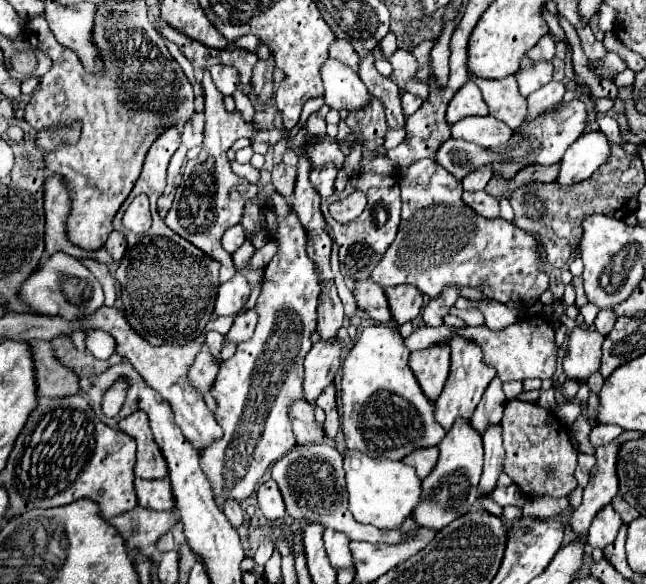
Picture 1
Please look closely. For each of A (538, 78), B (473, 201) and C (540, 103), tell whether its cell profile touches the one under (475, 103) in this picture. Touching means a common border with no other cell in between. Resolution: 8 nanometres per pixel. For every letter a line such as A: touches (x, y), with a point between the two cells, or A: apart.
A: apart
B: apart
C: apart

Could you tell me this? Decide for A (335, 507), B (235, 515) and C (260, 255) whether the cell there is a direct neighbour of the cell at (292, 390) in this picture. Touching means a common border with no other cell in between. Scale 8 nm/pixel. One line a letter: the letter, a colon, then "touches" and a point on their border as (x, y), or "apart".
A: touches (282, 456)
B: touches (234, 501)
C: touches (274, 254)

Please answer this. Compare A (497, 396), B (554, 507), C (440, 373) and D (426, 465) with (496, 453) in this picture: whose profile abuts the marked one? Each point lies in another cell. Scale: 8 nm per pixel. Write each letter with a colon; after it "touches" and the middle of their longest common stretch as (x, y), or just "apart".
A: touches (490, 425)
B: apart
C: apart
D: apart

